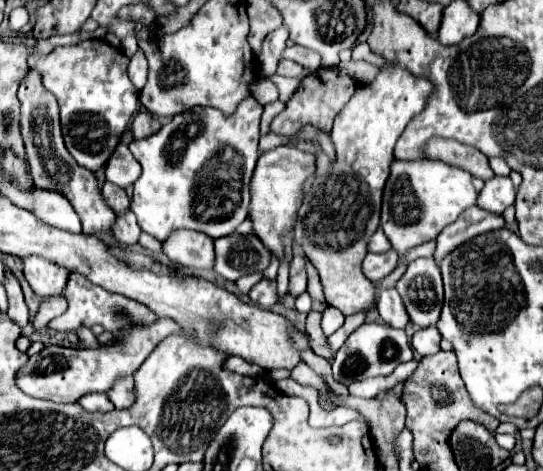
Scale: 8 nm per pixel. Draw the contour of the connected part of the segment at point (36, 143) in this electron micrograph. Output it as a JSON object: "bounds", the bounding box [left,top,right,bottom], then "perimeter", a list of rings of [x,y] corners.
{"bounds":[18,68,116,236],"perimeter":[[[34,68],[28,70],[24,80],[20,82],[18,98],[22,104],[22,116],[20,116],[22,138],[26,144],[26,154],[28,154],[28,164],[30,164],[30,172],[34,178],[34,186],[56,190],[56,192],[64,194],[72,202],[74,210],[78,212],[86,236],[94,236],[98,232],[112,232],[112,226],[116,222],[116,214],[104,202],[104,196],[98,188],[96,174],[90,172],[88,168],[78,166],[76,160],[66,150],[62,130],[60,130],[58,100],[54,98],[52,92],[48,92],[42,86],[42,74],[38,70],[34,70]]]}

